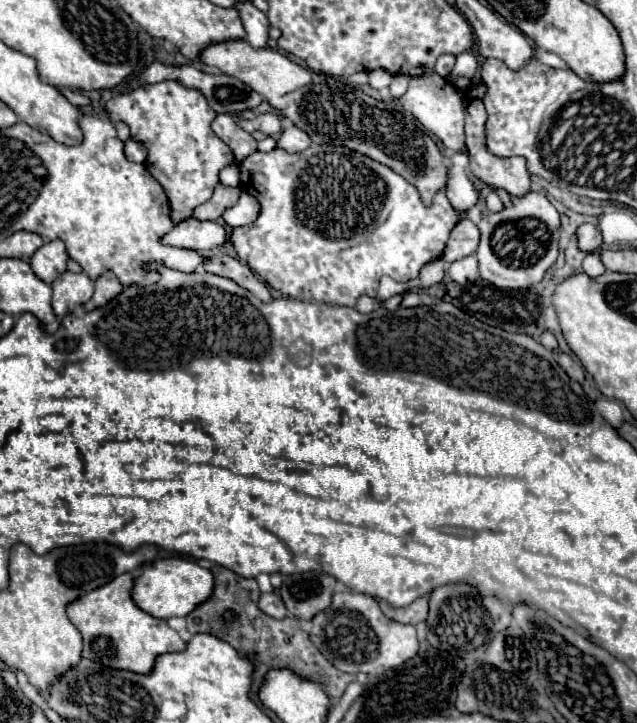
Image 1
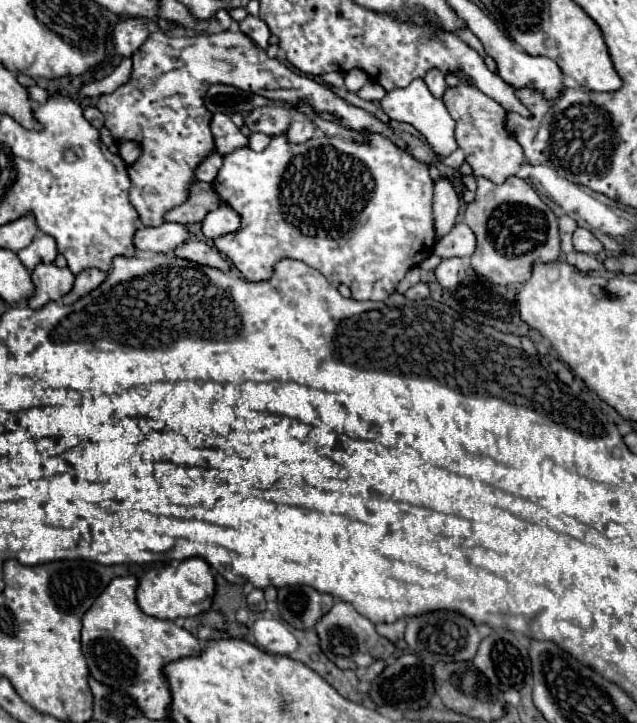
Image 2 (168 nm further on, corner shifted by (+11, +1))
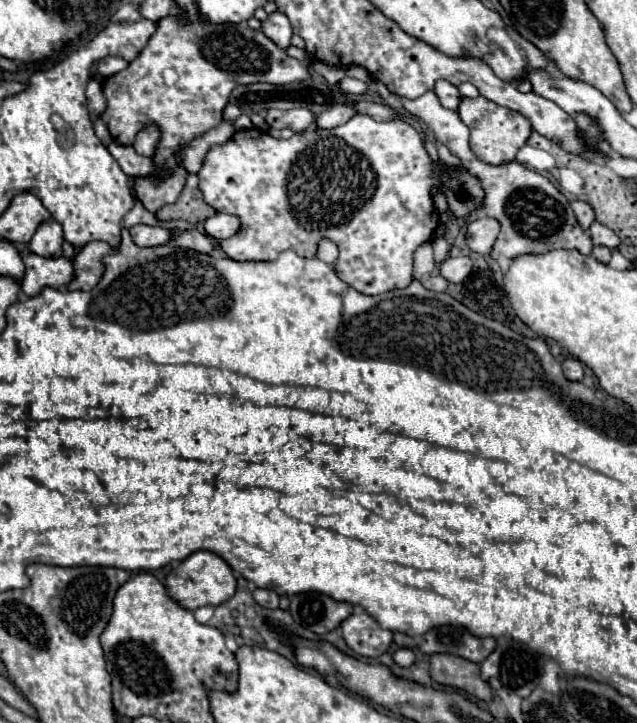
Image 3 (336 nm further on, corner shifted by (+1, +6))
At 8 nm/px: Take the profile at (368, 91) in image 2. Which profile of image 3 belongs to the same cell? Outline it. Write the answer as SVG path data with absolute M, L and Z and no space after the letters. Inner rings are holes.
M345 77L345 79L339 83L339 89L341 89L343 93L349 93L349 95L353 95L353 93L361 95L361 93L367 93L367 91L369 91L367 83L355 81L355 79L351 79L351 77Z

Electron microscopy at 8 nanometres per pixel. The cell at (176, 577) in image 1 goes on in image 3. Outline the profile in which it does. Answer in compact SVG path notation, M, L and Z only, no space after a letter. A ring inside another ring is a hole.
M203 551L201 581L185 579L175 571L171 571L165 581L169 597L189 611L203 605L221 605L223 601L233 597L237 585L231 567L227 567L227 563L223 563L223 559L211 551Z

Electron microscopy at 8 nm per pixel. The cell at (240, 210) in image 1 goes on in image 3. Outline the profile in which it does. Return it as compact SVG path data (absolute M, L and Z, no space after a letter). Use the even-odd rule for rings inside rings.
M215 213L211 219L205 221L205 233L219 241L235 235L239 231L239 227L241 227L239 217L229 215L229 213Z

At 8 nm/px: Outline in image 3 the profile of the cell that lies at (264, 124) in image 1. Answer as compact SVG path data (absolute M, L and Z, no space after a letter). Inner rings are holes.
M271 109L265 115L265 123L273 129L291 129L299 133L311 127L315 123L315 117L311 115L311 111L303 111L303 109L289 109L289 111Z

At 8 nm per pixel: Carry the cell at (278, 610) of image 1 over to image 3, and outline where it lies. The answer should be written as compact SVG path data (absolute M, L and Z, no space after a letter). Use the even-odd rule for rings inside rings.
M255 589L253 591L253 597L259 605L263 607L271 607L271 609L277 609L277 595L269 589Z

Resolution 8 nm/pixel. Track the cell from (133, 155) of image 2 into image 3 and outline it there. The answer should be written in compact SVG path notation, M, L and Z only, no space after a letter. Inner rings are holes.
M151 125L151 127L145 127L145 129L141 129L137 133L133 147L135 147L135 151L139 155L151 157L153 151L155 151L155 147L157 147L157 143L159 143L159 131L157 131L157 127Z

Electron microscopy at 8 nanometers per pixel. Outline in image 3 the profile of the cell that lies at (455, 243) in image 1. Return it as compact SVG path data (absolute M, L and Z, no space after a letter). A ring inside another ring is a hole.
M491 217L475 219L473 223L469 223L467 233L465 233L467 247L475 253L487 255L495 243L497 233L499 233L499 223L495 223L495 219L491 219Z

